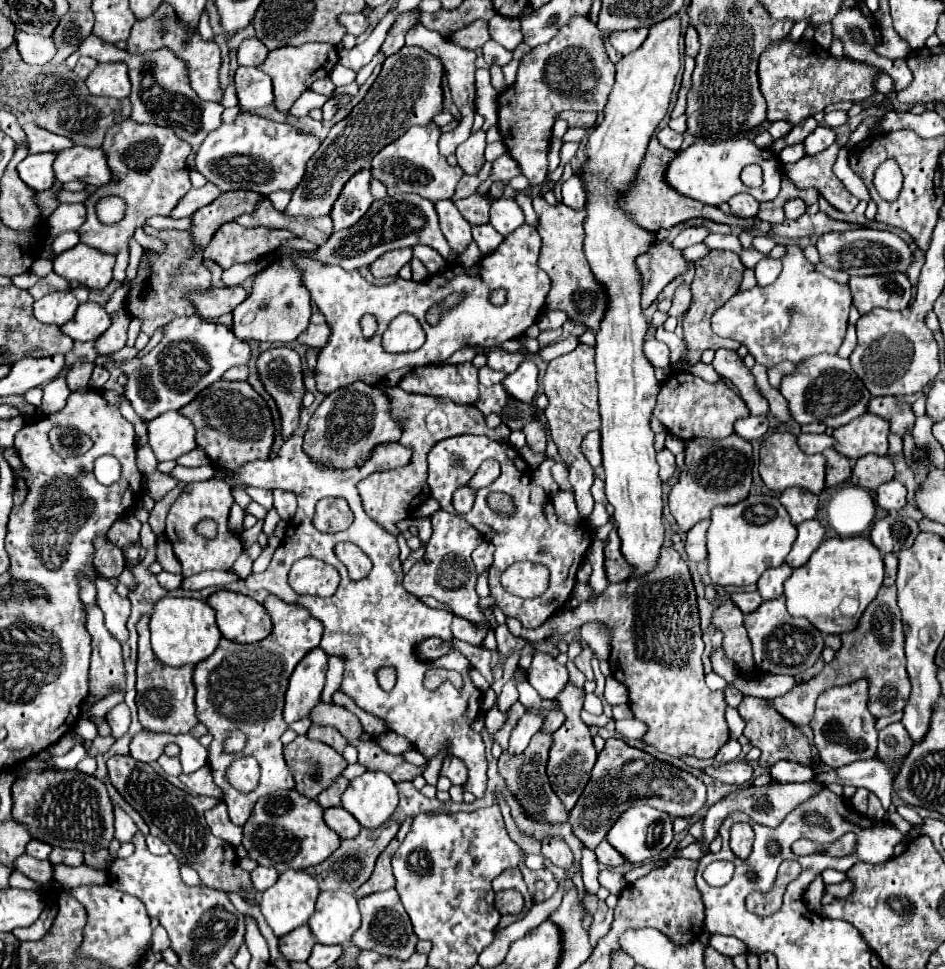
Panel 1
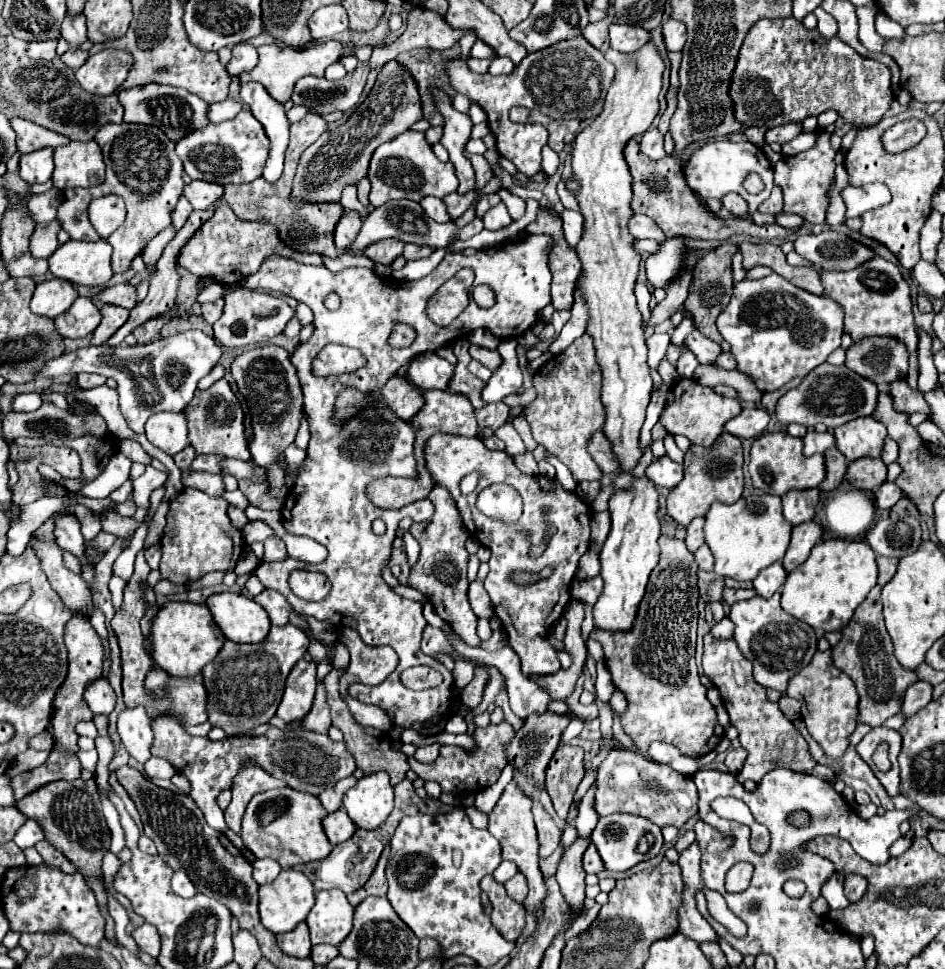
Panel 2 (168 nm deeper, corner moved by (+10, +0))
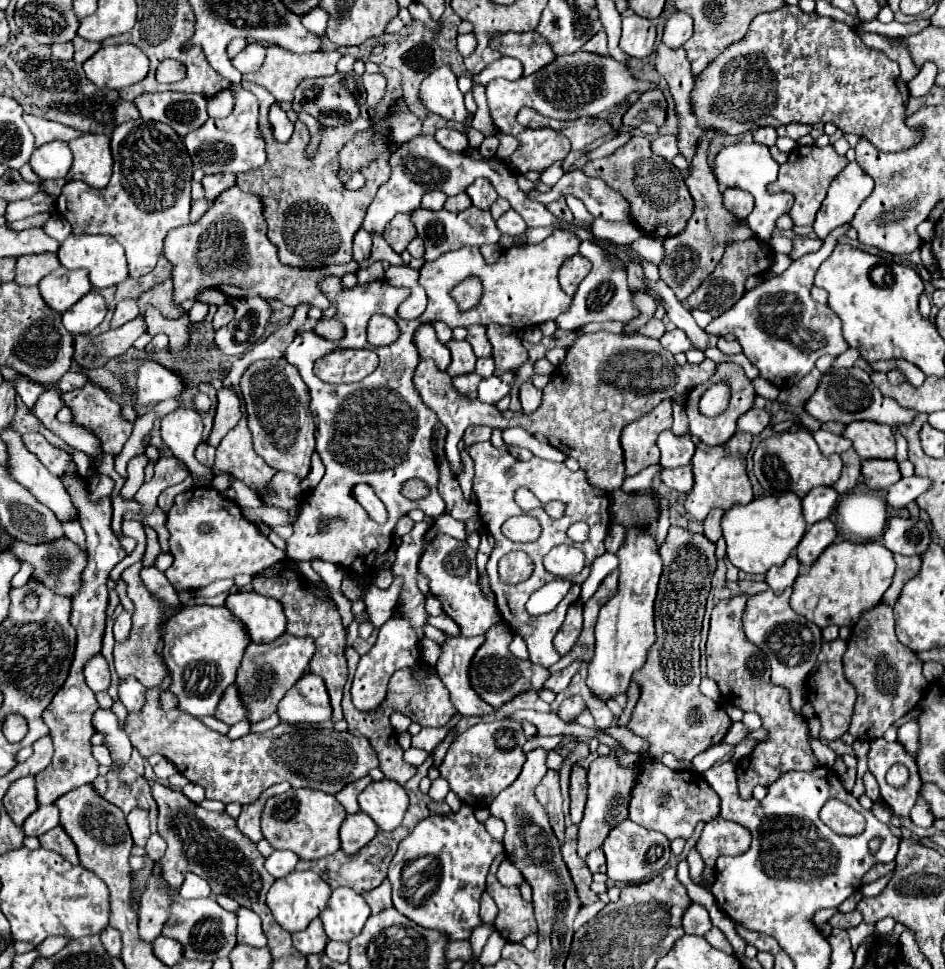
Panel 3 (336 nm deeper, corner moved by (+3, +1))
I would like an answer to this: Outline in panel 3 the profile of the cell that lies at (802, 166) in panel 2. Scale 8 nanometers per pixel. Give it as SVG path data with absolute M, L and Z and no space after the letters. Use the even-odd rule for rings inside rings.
M796 146L790 154L786 164L780 166L778 180L774 184L774 192L790 192L794 196L794 206L790 210L790 218L798 226L812 226L816 212L820 210L822 200L826 198L830 182L838 176L838 172L848 164L844 156L838 156L832 146L818 148L818 146Z

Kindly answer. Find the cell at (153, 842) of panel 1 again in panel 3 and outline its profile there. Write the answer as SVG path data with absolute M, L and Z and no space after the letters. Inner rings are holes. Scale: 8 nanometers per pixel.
M150 834L148 844L146 844L146 852L148 852L148 856L150 856L152 860L160 860L162 854L164 854L164 850L166 850L166 842L164 842L158 834Z

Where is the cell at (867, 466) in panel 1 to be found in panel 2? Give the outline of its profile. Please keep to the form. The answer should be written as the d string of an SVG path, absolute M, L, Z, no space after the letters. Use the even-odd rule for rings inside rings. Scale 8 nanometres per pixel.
M857 459L849 465L847 481L861 491L873 491L887 481L887 465L881 459Z

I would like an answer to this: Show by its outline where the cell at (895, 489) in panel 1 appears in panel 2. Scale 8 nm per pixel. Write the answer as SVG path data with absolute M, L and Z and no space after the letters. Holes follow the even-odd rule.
M885 483L875 491L875 505L879 509L891 509L901 497L903 497L901 487L897 487L895 483Z

